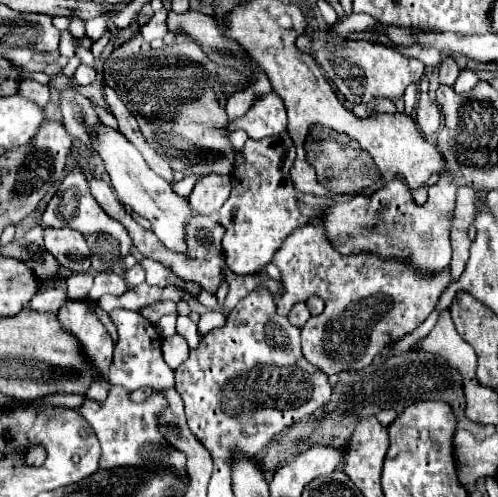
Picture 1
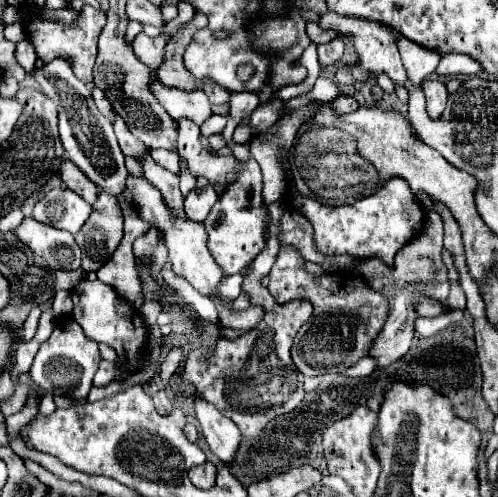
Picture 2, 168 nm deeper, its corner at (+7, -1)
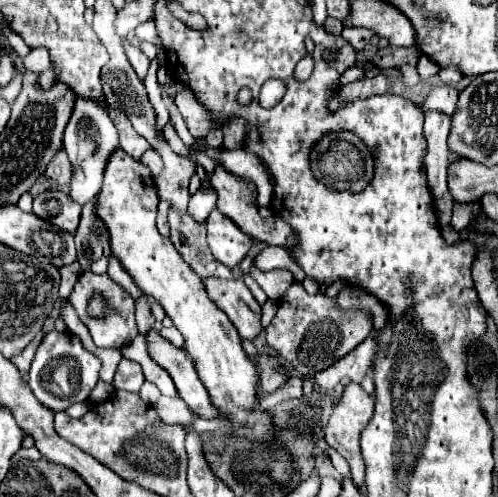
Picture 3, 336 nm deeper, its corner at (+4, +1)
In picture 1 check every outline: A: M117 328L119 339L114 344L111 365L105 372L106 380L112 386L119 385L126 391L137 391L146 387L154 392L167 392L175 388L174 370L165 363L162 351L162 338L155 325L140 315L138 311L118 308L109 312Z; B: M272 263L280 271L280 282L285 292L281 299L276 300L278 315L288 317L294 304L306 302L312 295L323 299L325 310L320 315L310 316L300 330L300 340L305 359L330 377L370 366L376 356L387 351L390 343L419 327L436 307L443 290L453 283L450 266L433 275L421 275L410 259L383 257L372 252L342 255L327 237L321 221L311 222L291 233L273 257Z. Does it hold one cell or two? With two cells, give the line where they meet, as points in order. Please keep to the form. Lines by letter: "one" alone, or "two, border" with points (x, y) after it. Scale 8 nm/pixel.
A: one
B: one

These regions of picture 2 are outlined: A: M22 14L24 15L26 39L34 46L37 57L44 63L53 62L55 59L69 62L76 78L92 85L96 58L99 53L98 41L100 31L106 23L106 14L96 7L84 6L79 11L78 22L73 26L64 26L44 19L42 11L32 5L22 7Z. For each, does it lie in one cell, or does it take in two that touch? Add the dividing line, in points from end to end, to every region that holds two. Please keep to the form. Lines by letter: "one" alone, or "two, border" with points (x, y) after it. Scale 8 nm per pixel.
A: one

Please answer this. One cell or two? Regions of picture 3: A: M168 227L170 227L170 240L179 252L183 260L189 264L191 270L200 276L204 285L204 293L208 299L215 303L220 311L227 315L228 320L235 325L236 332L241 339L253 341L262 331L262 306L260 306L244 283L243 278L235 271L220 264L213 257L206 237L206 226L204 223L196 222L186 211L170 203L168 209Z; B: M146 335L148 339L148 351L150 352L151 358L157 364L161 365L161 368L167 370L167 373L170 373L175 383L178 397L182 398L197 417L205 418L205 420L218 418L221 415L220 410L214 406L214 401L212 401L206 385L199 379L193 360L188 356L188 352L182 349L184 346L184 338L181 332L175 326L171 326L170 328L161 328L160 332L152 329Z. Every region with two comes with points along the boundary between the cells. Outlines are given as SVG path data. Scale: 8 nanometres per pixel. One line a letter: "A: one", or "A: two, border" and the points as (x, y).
A: two, border (237, 275), (232, 277), (206, 275), (202, 279)
B: two, border (158, 333), (173, 345), (181, 348)

